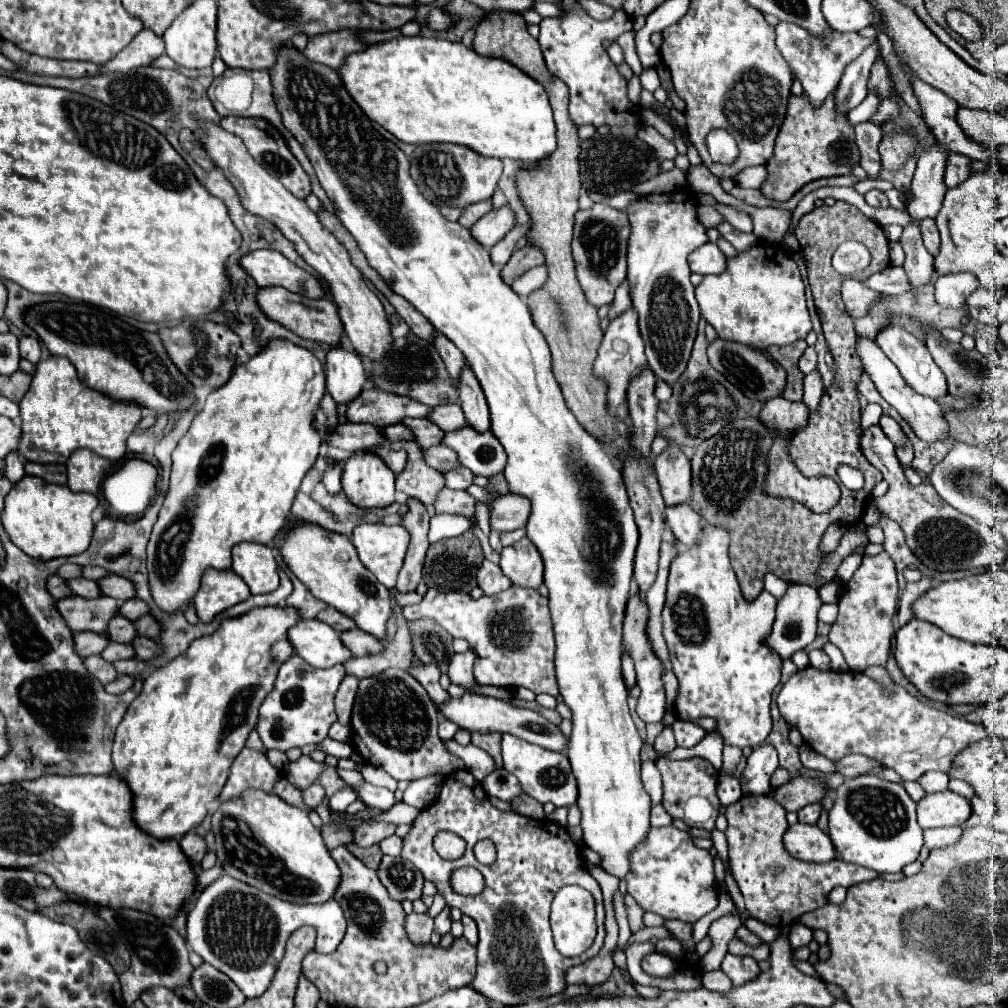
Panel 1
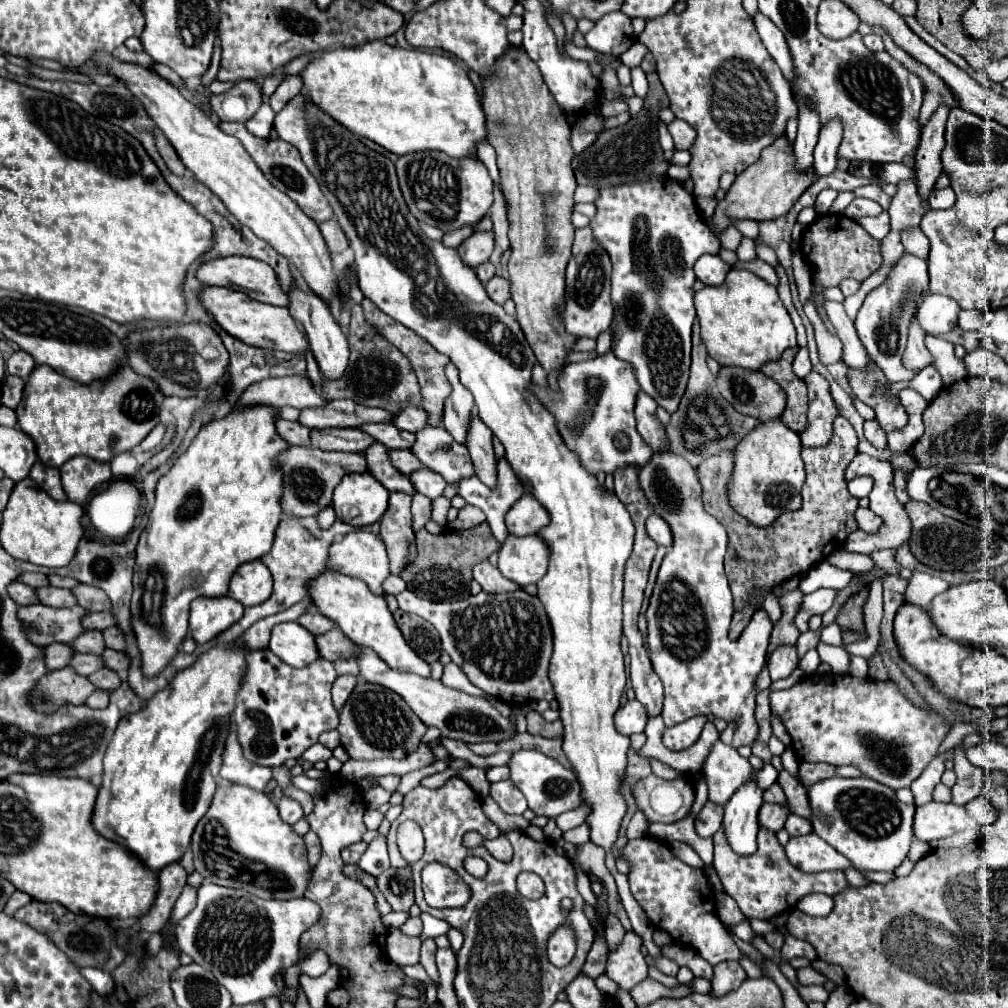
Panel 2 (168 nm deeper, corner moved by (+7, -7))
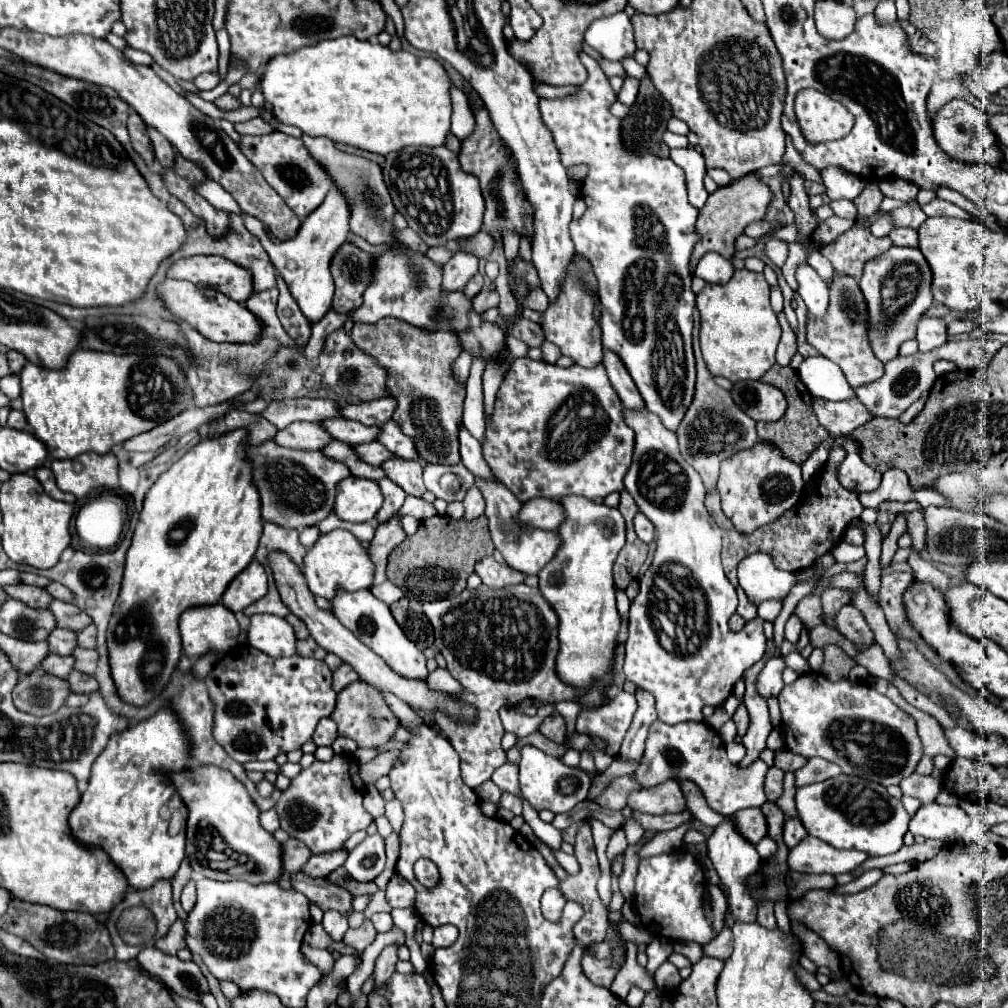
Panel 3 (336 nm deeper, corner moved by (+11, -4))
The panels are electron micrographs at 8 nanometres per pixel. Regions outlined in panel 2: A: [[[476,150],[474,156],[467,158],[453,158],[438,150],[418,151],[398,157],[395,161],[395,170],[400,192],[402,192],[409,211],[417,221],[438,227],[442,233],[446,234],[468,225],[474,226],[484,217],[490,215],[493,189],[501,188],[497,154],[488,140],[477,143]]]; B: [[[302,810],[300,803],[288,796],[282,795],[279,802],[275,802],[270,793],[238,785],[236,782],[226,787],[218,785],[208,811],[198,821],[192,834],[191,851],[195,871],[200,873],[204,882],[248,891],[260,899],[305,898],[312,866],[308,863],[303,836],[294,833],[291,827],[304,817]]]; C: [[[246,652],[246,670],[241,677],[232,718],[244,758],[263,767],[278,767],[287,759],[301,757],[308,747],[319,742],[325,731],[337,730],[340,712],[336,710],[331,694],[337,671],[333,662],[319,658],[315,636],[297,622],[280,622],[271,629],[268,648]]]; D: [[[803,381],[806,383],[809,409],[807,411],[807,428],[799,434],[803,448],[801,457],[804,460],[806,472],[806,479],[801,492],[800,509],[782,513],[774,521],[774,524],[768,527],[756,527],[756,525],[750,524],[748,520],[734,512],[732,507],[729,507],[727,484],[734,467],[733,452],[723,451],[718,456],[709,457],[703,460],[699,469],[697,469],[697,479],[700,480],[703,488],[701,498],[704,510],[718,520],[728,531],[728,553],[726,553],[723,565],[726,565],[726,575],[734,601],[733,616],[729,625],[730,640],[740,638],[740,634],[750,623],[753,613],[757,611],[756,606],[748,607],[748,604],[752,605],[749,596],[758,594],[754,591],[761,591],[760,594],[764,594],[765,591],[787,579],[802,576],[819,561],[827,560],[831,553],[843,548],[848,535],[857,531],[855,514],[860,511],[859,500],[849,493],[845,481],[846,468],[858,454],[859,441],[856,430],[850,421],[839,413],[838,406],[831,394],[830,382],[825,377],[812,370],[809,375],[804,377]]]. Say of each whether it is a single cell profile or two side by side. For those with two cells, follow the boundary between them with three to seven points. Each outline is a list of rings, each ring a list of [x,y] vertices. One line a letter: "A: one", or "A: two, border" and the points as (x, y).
A: two, border (473, 156), (485, 166), (496, 186)
B: two, border (277, 802), (276, 806), (279, 816), (290, 826)
C: two, border (266, 648), (290, 666), (305, 666), (318, 658)
D: two, border (840, 416), (833, 421), (831, 439), (824, 446), (803, 448)

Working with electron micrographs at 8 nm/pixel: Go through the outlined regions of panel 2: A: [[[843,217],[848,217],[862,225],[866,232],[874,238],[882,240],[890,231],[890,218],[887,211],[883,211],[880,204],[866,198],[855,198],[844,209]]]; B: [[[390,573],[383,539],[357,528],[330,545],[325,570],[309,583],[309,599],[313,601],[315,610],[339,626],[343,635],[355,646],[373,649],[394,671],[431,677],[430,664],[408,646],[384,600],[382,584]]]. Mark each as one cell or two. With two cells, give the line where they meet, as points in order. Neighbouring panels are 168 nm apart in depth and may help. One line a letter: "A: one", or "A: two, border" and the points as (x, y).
A: two, border (883, 212), (875, 216), (859, 217), (856, 220)
B: two, border (325, 570), (329, 569), (347, 576), (356, 577), (373, 593), (382, 596)

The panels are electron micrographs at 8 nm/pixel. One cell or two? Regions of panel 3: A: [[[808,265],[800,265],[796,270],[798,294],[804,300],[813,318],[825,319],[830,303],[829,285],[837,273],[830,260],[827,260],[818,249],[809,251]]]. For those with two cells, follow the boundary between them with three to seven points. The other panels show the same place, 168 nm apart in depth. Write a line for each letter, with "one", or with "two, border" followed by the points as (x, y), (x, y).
A: two, border (808, 265), (817, 275), (828, 285)

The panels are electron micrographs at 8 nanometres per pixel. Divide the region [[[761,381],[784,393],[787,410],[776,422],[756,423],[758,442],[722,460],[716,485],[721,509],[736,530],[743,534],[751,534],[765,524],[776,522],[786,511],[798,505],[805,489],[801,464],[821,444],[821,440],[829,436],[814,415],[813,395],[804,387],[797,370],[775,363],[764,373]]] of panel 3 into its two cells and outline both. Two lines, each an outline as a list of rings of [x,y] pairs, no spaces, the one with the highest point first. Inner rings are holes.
[[[775,363],[764,373],[761,381],[776,386],[784,393],[784,397],[787,400],[787,410],[782,419],[776,422],[758,421],[756,423],[755,428],[759,439],[763,440],[763,442],[776,444],[776,446],[782,449],[784,456],[801,465],[806,461],[808,455],[815,451],[817,445],[821,444],[821,440],[825,440],[825,437],[829,436],[823,426],[818,423],[816,415],[814,415],[814,409],[812,408],[813,395],[810,395],[810,392],[804,387],[798,371],[790,366],[781,366]]]
[[[758,442],[722,460],[716,485],[721,509],[736,530],[751,534],[757,528],[776,522],[786,511],[798,505],[805,489],[801,465],[784,456],[772,442]]]

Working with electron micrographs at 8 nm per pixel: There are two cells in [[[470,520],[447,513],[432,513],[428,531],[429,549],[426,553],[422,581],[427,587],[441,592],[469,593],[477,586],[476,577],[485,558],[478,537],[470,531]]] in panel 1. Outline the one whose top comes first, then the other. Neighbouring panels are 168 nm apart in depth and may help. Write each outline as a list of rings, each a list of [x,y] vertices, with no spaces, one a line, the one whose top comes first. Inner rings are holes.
[[[432,513],[428,531],[429,544],[439,540],[454,537],[455,534],[463,534],[472,528],[470,520],[463,516],[450,515],[447,513]]]
[[[466,531],[429,545],[423,565],[422,581],[427,587],[437,588],[441,592],[471,592],[477,586],[477,572],[485,558],[485,552],[479,542],[473,532]]]

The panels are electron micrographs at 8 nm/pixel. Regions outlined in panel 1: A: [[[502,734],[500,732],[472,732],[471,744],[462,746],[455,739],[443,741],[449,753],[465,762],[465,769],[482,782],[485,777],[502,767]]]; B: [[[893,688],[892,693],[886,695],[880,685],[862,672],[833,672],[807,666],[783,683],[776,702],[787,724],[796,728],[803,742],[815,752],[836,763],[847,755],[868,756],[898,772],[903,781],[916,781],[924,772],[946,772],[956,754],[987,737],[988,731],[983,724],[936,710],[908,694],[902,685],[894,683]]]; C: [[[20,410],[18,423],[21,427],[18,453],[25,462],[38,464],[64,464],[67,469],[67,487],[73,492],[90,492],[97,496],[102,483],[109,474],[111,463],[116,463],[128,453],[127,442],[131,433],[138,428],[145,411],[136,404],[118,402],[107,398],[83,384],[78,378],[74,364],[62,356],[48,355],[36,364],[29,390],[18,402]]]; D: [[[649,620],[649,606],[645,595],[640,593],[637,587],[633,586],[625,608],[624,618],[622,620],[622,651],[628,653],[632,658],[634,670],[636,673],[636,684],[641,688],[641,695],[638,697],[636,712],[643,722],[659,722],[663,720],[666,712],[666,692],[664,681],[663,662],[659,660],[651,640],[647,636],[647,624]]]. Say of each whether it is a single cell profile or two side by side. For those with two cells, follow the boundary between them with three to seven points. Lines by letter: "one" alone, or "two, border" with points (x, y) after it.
A: two, border (471, 743), (481, 747), (486, 752), (494, 762), (495, 769)
B: one
C: two, border (111, 462), (89, 449), (80, 448), (66, 463)
D: one

